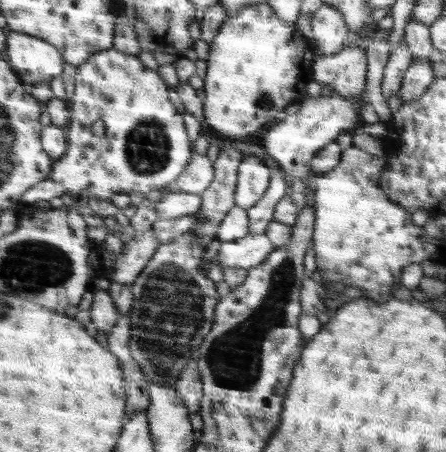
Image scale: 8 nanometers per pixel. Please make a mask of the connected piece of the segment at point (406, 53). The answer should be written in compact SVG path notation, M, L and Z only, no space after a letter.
M402 39L400 46L393 49L388 57L382 77L381 91L385 99L391 99L400 88L404 73L412 64L413 59L406 41Z

